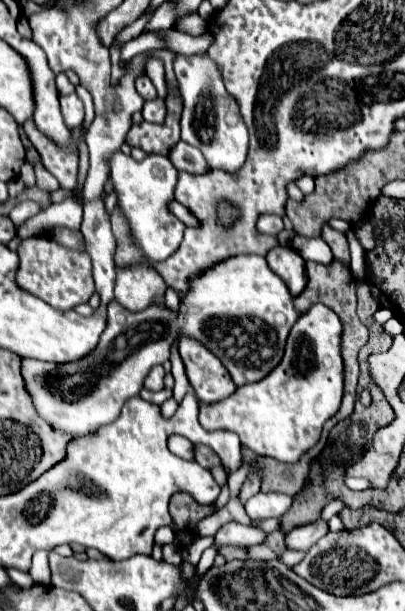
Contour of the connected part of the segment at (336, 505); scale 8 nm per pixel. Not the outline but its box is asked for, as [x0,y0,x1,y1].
[320,499,346,521]

